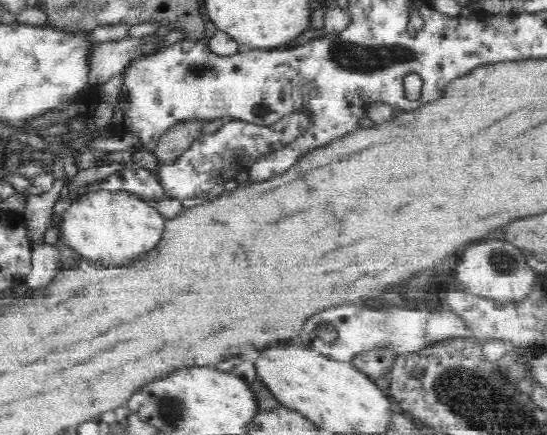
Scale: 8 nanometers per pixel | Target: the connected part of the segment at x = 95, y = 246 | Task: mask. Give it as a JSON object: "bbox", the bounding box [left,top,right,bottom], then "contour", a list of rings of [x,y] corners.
{"bbox":[62,191,169,265],"contour":[[[124,191],[85,193],[62,215],[62,237],[83,258],[103,265],[125,265],[153,249],[163,235],[169,218],[139,196]]]}

